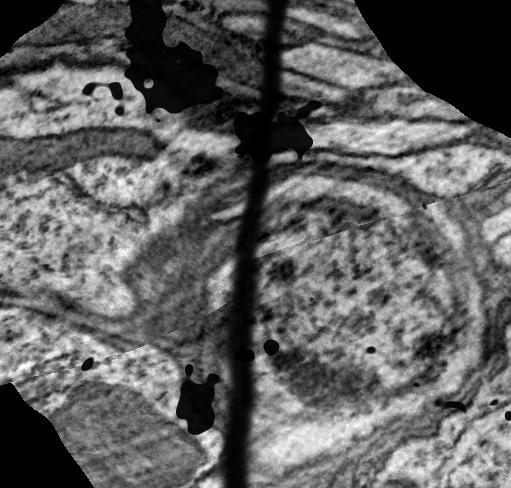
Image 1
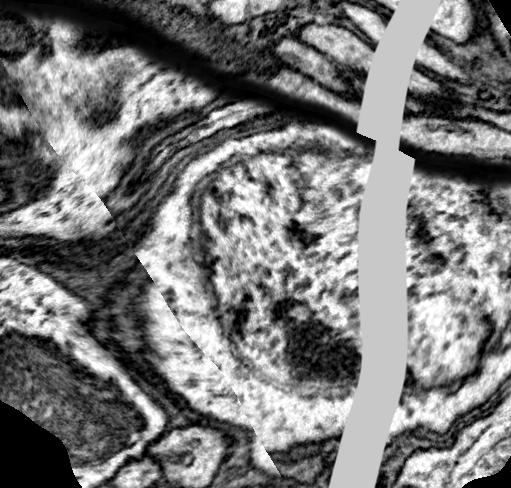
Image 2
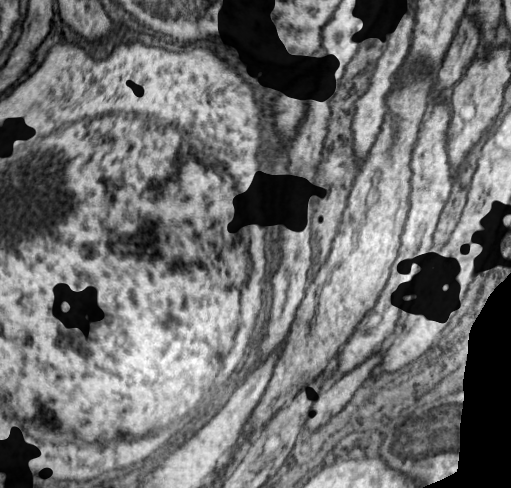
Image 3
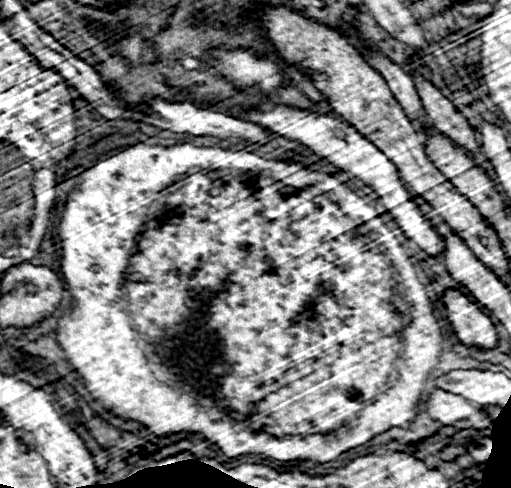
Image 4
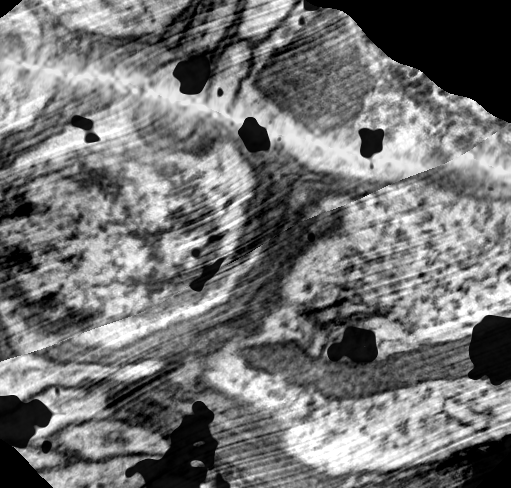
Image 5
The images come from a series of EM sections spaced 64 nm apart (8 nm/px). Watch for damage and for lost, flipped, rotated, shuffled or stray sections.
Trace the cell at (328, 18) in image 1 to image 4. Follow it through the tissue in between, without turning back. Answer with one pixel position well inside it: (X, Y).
(495, 142)

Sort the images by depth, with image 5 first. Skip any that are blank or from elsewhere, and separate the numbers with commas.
5, 1, 2, 4, 3

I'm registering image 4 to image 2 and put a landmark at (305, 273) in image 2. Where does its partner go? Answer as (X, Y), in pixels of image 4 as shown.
(245, 291)

